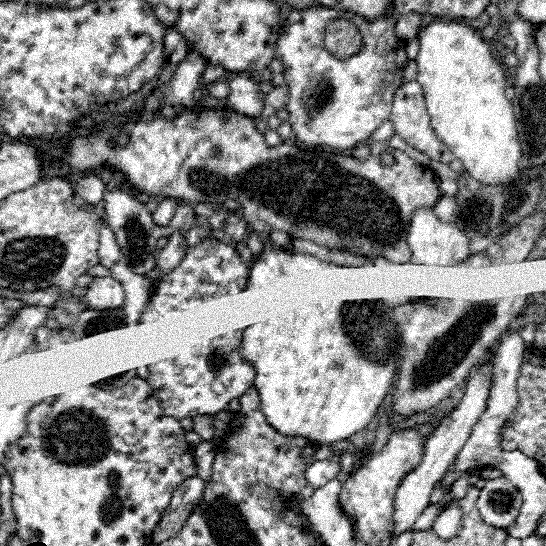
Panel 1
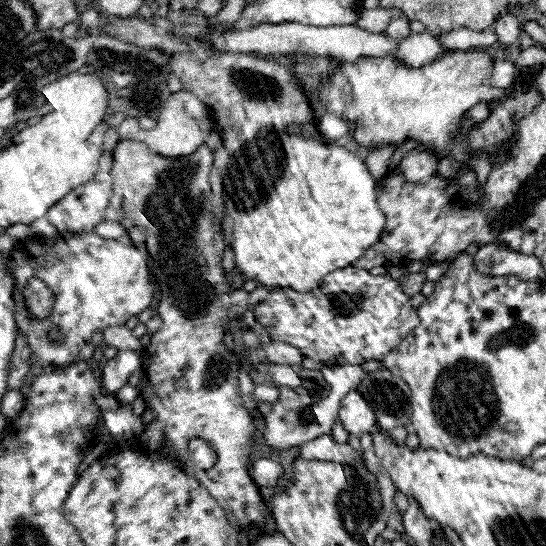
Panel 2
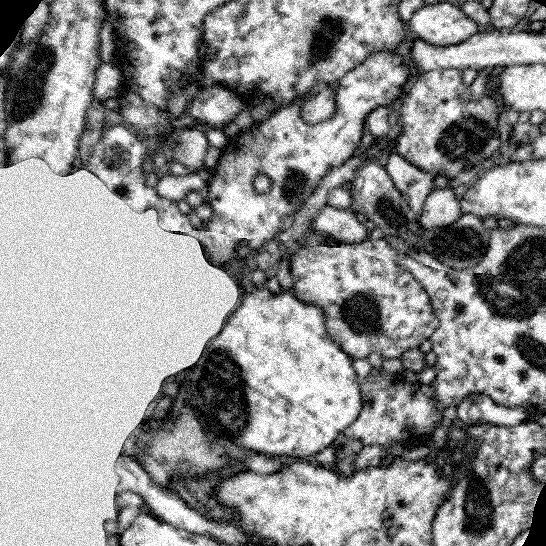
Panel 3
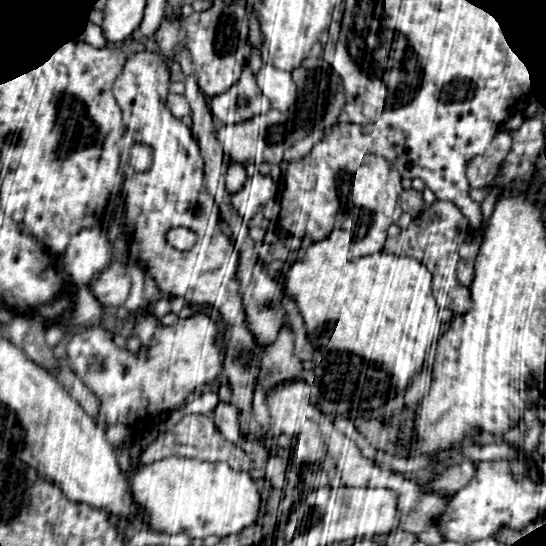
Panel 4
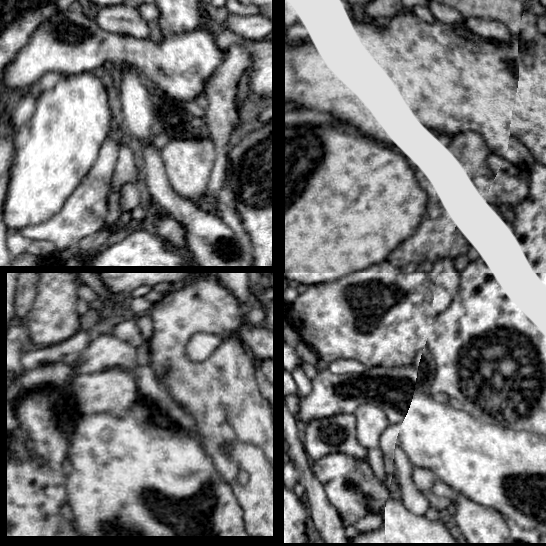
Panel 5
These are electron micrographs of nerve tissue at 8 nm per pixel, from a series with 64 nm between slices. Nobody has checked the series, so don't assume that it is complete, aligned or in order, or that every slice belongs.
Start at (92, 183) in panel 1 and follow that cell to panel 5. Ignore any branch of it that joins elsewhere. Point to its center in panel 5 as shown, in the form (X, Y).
(290, 476)

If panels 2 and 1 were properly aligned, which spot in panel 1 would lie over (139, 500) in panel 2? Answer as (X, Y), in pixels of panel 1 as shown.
(106, 67)

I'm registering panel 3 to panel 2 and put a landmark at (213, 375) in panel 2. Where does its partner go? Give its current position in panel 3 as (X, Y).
(289, 188)

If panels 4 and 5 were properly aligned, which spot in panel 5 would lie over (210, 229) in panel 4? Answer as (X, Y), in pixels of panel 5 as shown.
(228, 337)

